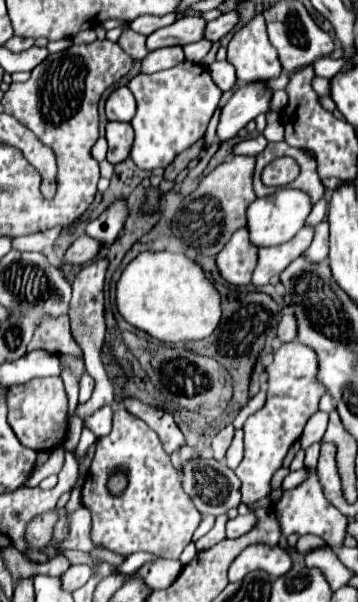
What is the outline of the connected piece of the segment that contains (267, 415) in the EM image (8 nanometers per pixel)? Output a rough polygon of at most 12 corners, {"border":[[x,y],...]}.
{"border":[[282,344],[266,366],[268,400],[244,422],[242,502],[272,474],[318,412],[318,360]]}

